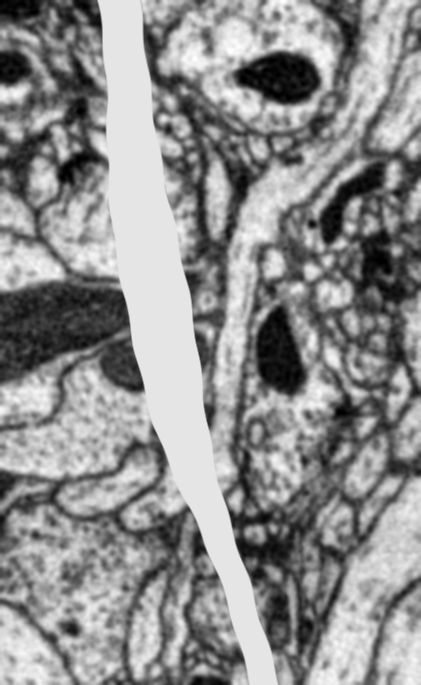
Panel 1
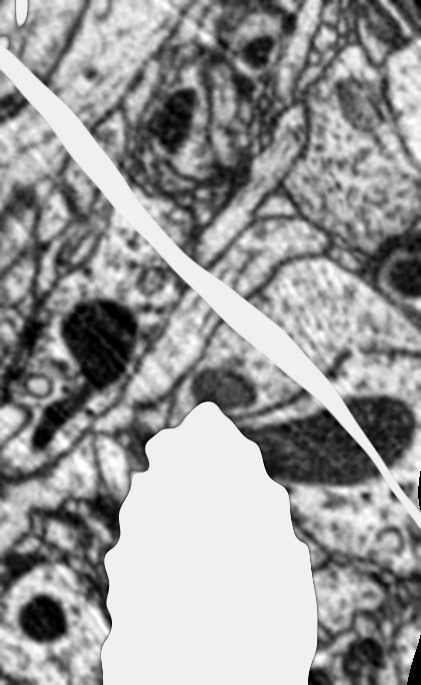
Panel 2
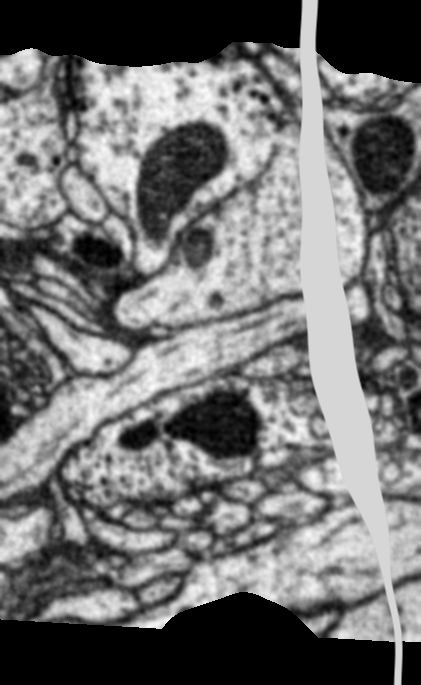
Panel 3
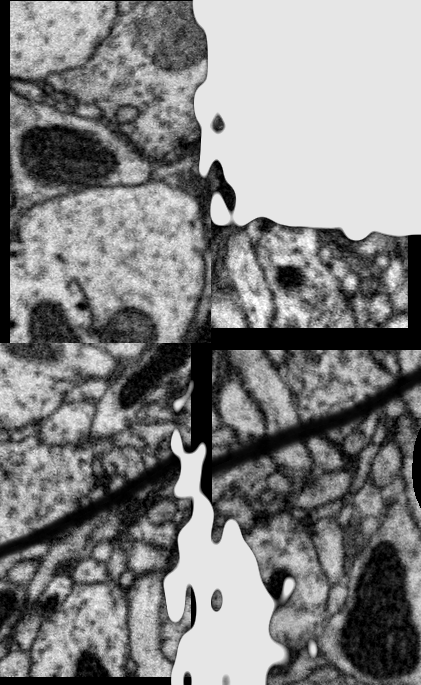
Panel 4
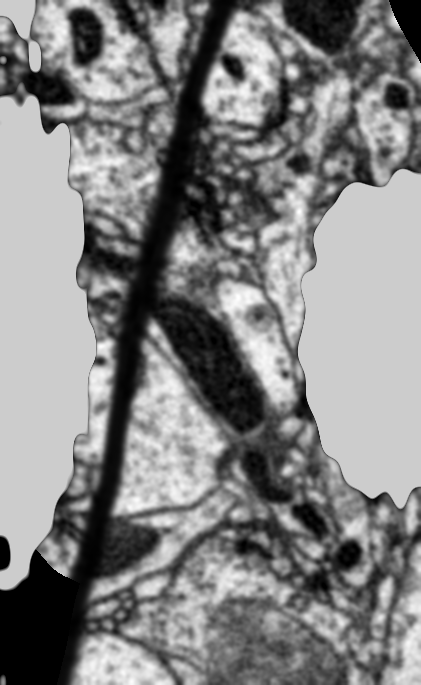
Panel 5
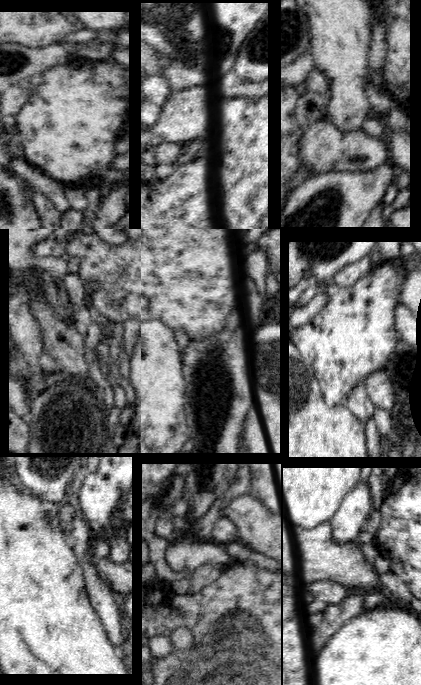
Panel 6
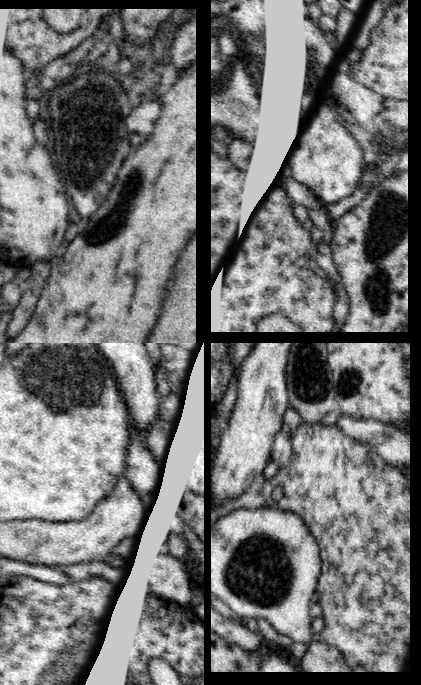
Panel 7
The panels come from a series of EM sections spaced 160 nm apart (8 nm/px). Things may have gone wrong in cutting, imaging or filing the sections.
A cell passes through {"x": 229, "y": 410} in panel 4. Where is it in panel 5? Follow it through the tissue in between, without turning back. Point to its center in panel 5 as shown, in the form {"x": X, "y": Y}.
{"x": 257, "y": 329}

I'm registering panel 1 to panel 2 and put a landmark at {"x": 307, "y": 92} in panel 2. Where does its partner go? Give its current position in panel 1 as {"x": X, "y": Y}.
{"x": 160, "y": 635}

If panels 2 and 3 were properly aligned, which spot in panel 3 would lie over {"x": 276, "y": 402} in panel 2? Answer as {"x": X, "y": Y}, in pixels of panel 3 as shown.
{"x": 199, "y": 223}

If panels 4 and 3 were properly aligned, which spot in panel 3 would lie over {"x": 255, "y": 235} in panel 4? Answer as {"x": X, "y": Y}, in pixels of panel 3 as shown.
{"x": 272, "y": 389}

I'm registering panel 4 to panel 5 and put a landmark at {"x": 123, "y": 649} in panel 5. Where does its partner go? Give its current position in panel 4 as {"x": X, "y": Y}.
{"x": 68, "y": 54}

